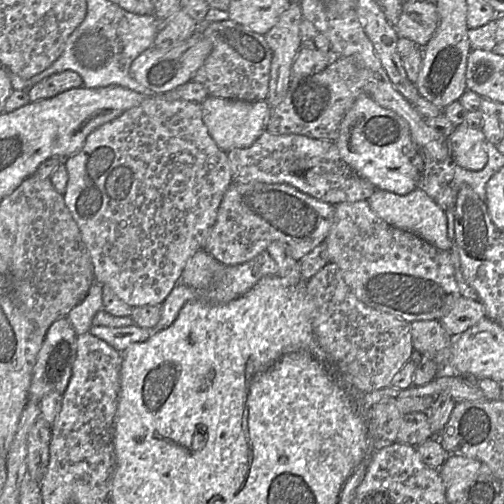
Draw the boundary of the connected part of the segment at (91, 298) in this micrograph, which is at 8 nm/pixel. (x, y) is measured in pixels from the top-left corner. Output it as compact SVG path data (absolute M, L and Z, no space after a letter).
M93 282L84 300L66 315L76 335L88 332L93 317L102 309L102 286Z

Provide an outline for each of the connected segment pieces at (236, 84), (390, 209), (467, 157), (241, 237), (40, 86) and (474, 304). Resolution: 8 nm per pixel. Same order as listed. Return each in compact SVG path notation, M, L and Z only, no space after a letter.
M231 20L204 23L200 28L211 40L212 50L192 81L202 84L212 97L245 102L265 101L272 53L264 36Z
M420 188L406 195L376 189L366 200L372 211L390 226L417 234L433 246L450 251L452 242L447 234L447 219L441 207Z
M466 124L456 126L453 133L448 138L451 154L455 163L462 168L472 171L482 169L487 163L487 153L483 147L485 140L482 129L471 128Z
M231 183L225 192L203 250L225 265L245 263L273 242L285 244L292 257L301 259L324 243L334 222L334 206L288 184Z
M71 70L62 71L44 78L27 89L30 102L51 98L69 89L83 86L81 76Z
M460 296L452 309L438 320L450 334L460 334L487 317L483 304L465 296Z

